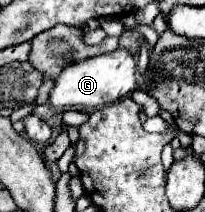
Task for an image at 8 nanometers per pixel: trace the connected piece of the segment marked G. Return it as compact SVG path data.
M118 48L114 52L68 64L60 76L54 78L54 86L48 94L48 104L54 108L102 108L114 104L118 98L132 90L136 90L136 60L126 48Z

